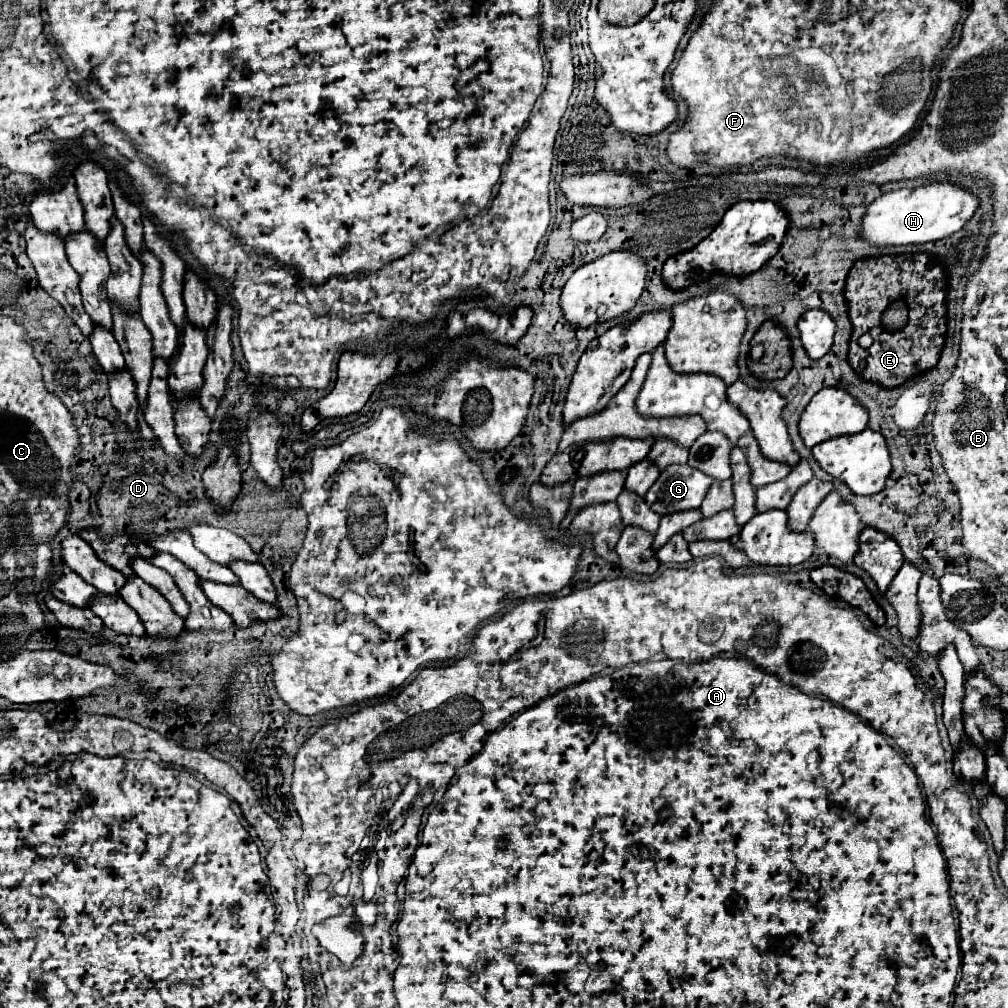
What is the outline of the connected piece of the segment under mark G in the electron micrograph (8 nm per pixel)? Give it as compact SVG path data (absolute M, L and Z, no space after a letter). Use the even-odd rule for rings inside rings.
M671 465L645 495L645 503L659 515L699 509L713 479L689 465Z

